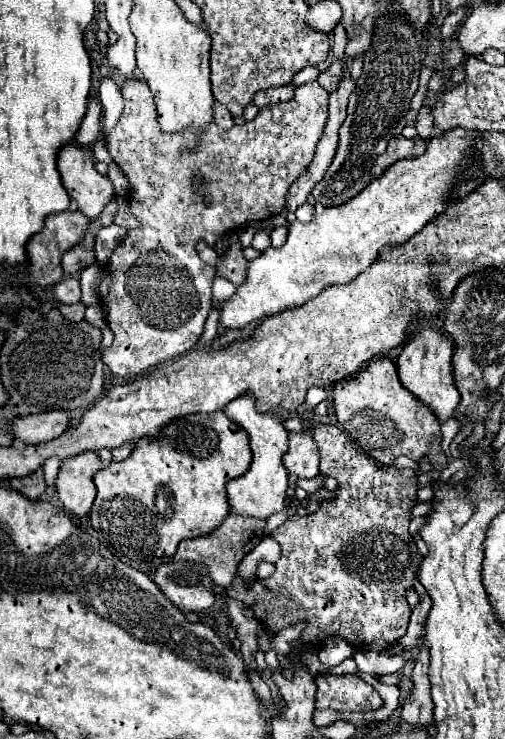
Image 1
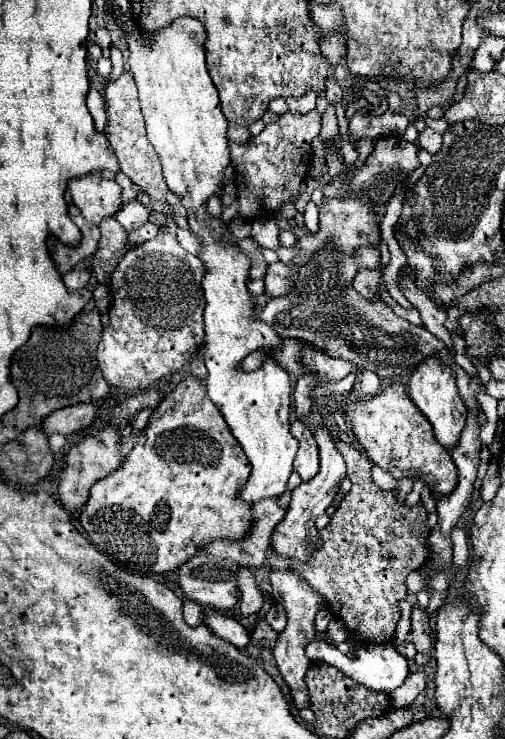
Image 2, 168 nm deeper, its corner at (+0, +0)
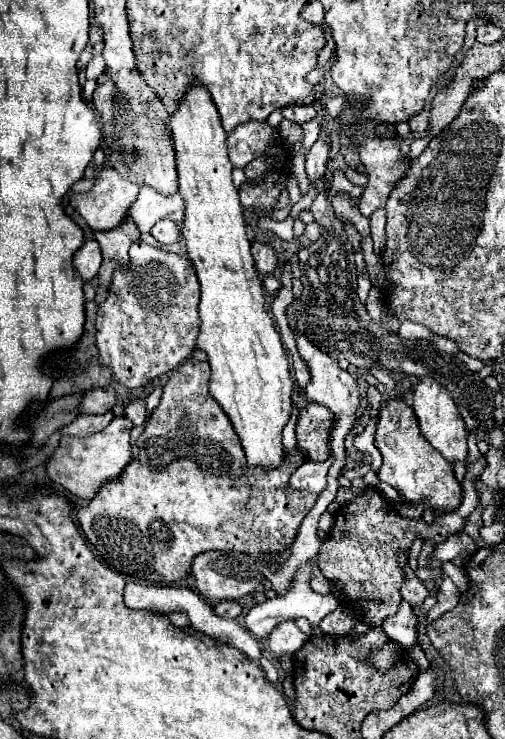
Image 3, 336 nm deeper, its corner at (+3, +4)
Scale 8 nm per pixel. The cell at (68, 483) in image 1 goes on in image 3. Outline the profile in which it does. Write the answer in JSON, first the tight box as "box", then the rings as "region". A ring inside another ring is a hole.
{"box":[48,416,132,500],"region":[[[116,416],[104,430],[90,434],[86,438],[76,438],[76,436],[62,436],[60,446],[52,454],[48,462],[48,476],[62,484],[66,490],[70,490],[78,498],[92,500],[102,484],[108,480],[120,476],[124,466],[132,458],[132,448],[130,448],[130,430],[132,422],[126,416]]]}

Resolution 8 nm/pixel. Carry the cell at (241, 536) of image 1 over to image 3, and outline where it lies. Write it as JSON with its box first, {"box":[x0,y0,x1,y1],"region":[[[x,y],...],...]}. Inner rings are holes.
{"box":[290,458,332,494],"region":[[[332,458],[324,460],[322,464],[312,464],[312,462],[304,462],[292,476],[290,476],[290,488],[300,492],[300,490],[308,490],[318,494],[324,486],[326,486],[326,472],[332,464]]]}

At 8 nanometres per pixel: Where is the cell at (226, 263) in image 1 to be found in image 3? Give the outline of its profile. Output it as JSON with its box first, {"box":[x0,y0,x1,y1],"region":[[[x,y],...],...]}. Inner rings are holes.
{"box":[252,242,278,276],"region":[[[252,242],[252,256],[256,262],[256,270],[266,276],[272,274],[272,270],[278,264],[278,258],[274,254],[274,248],[270,244],[262,244],[262,242]]]}

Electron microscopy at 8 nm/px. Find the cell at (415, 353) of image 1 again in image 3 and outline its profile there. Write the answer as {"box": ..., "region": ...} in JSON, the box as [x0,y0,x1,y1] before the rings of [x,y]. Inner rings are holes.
{"box":[412,376,468,462],"region":[[[424,376],[416,382],[414,386],[414,396],[412,396],[412,408],[416,412],[416,418],[420,422],[420,430],[424,434],[424,438],[448,460],[448,462],[458,462],[458,460],[466,460],[468,448],[466,448],[466,428],[464,428],[464,420],[456,408],[456,402],[452,398],[452,394],[434,378]]]}

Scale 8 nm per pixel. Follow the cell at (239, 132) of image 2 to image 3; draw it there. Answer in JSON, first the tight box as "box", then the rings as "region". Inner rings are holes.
{"box":[228,122,278,168],"region":[[[246,122],[228,134],[228,156],[236,168],[244,168],[258,156],[264,156],[278,138],[278,130],[266,122]]]}

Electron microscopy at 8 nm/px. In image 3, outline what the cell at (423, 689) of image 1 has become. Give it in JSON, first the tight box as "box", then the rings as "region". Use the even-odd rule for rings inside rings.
{"box":[400,554,430,608],"region":[[[406,554],[400,556],[400,566],[402,566],[404,572],[406,572],[406,584],[404,584],[404,588],[402,588],[400,592],[402,592],[402,598],[404,598],[406,602],[410,602],[412,608],[420,608],[422,602],[424,602],[424,598],[430,596],[430,590],[424,586],[424,582],[420,582],[420,580],[416,578],[416,574],[408,568],[408,560],[404,560],[404,558],[408,558],[408,556],[406,556]]]}

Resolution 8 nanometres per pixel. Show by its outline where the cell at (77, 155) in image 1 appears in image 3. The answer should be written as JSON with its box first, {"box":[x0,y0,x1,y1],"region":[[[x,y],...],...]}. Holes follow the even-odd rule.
{"box":[70,168,140,230],"region":[[[102,168],[100,174],[96,176],[94,186],[88,192],[70,196],[70,206],[88,222],[92,230],[112,230],[126,218],[132,200],[136,200],[138,196],[138,190],[140,190],[138,184],[122,178],[114,168]]]}

